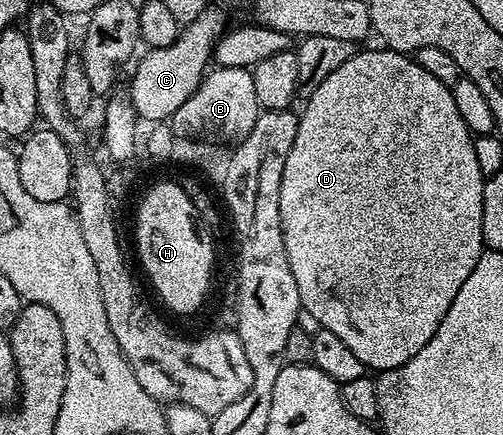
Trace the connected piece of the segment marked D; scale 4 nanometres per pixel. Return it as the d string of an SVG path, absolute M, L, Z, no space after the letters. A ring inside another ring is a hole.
M388 47L380 48L365 49L362 53L361 50L354 52L353 57L347 59L347 63L343 63L343 67L335 67L335 71L331 71L331 75L327 75L327 79L323 79L323 83L319 83L319 87L315 87L315 91L304 102L305 110L300 110L297 118L295 143L291 143L287 163L283 163L283 183L279 187L279 215L283 227L283 243L287 247L287 263L291 263L291 275L295 275L295 287L299 287L302 310L306 314L310 313L318 321L316 324L320 328L331 331L331 335L339 335L339 339L343 339L343 343L347 343L347 347L351 347L352 353L365 364L366 370L393 369L393 371L397 371L412 357L419 355L419 351L423 351L423 347L427 347L427 339L431 339L431 335L435 335L439 323L443 323L443 315L447 315L447 307L451 307L451 303L455 303L455 295L459 295L459 287L463 287L467 275L471 275L471 271L475 271L475 263L479 263L482 253L486 252L483 239L483 187L487 179L479 171L479 162L475 160L475 147L473 146L474 134L469 132L467 123L463 123L459 110L455 108L452 88L439 83L439 79L435 79L435 75L423 71L423 67L419 67L419 63L412 56L396 53Z

